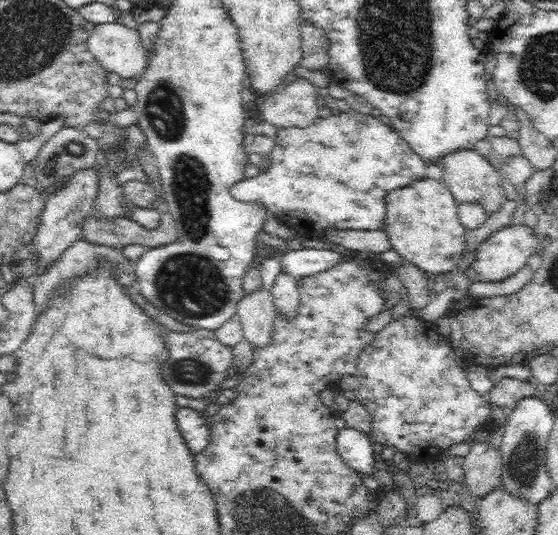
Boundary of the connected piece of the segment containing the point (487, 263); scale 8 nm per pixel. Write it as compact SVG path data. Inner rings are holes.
M523 222L517 225L508 225L500 230L493 232L478 248L476 260L472 262L472 269L478 273L479 280L482 281L501 281L513 274L516 274L533 254L541 253L542 244L536 238L530 226Z

